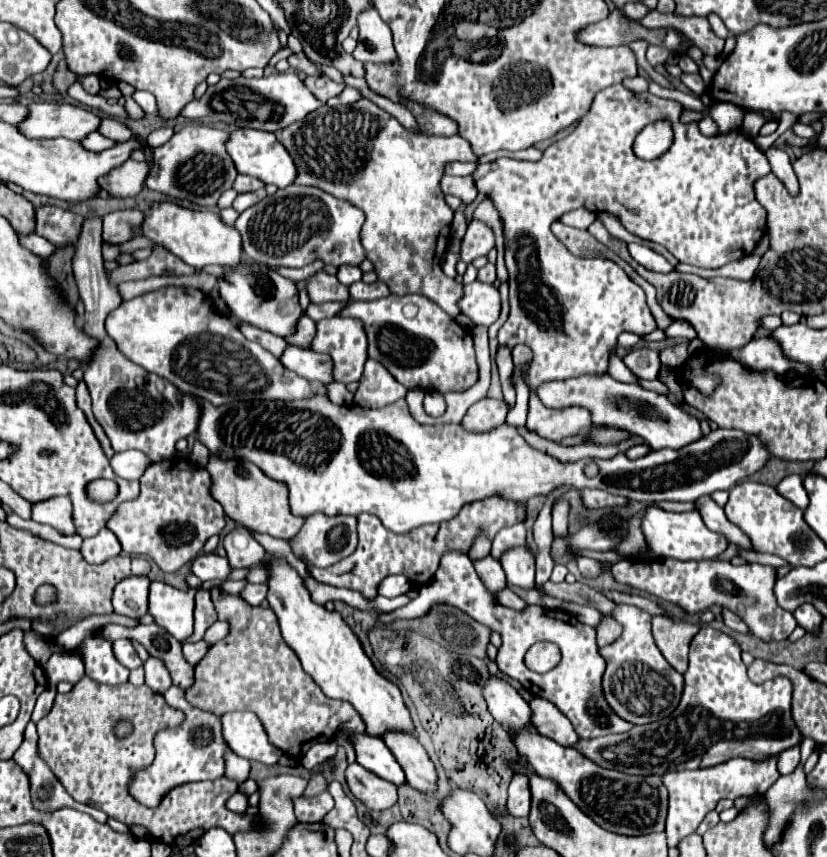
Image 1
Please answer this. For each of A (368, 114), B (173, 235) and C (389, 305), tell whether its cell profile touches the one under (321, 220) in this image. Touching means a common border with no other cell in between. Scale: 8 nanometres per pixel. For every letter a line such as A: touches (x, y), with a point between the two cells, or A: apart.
A: touches (345, 201)
B: touches (240, 238)
C: apart

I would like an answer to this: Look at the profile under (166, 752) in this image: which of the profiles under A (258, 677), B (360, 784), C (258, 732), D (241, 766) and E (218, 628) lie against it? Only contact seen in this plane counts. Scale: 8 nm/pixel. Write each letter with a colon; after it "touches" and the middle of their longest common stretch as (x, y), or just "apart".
A: touches (198, 707)
B: apart
C: touches (222, 731)
D: touches (224, 760)
E: apart

